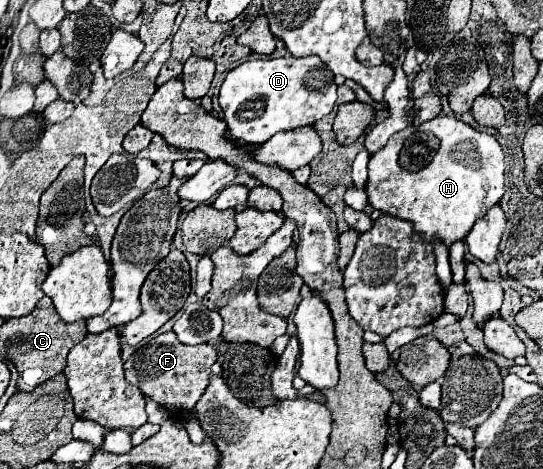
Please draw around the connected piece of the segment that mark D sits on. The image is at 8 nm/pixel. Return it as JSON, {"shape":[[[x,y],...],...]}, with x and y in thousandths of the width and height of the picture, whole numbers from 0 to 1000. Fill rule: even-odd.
{"shape":[[[525,119],[448,132],[414,162],[403,196],[403,222],[407,235],[414,235],[411,247],[418,260],[414,290],[425,303],[459,311],[484,307],[510,281],[576,269],[613,235],[621,213],[617,192],[613,158],[584,119]]]}

